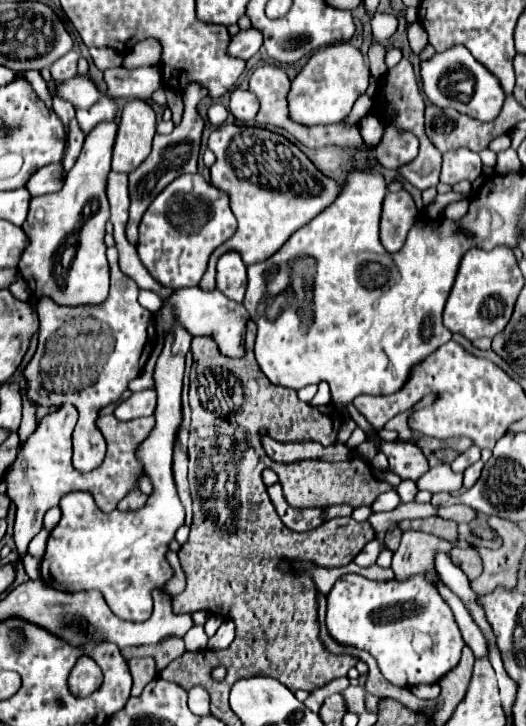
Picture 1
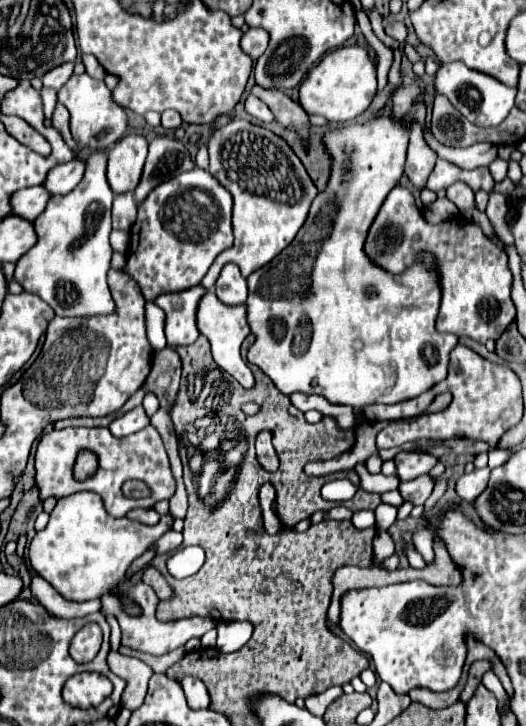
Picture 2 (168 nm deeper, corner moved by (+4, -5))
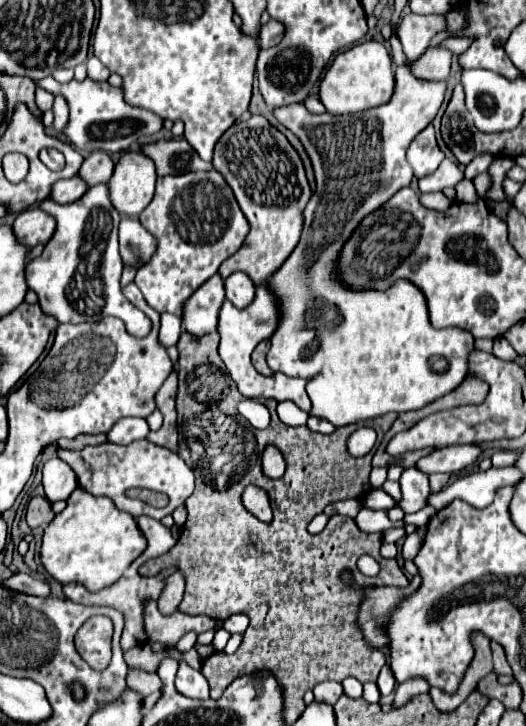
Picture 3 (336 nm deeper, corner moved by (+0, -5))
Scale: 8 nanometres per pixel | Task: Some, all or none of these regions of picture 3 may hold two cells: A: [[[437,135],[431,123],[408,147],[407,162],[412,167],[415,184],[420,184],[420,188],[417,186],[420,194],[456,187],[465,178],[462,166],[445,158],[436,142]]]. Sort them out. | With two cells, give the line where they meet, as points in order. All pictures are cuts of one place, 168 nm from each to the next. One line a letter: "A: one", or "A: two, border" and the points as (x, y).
A: two, border (445, 158), (433, 172), (415, 180)

